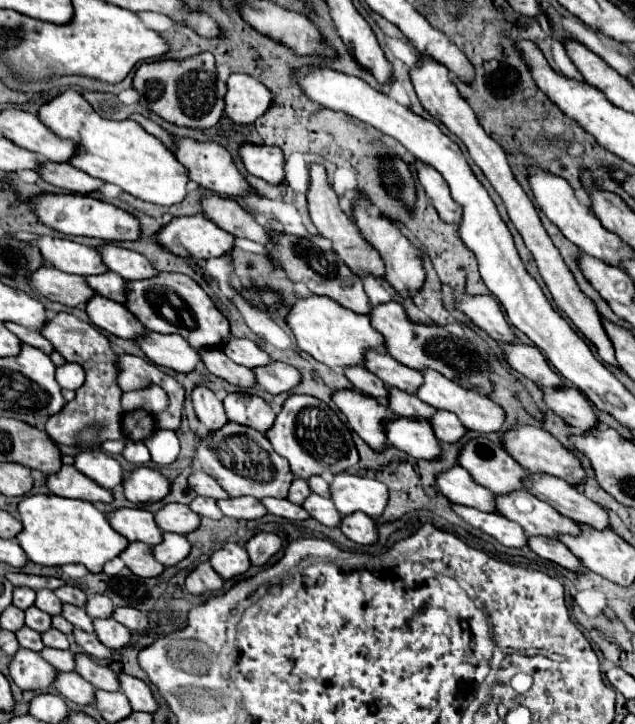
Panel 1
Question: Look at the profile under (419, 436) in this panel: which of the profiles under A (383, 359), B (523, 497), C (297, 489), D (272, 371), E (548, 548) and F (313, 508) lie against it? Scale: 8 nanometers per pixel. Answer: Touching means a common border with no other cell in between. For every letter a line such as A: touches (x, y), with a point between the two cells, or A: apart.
A: apart
B: apart
C: apart
D: apart
E: apart
F: apart

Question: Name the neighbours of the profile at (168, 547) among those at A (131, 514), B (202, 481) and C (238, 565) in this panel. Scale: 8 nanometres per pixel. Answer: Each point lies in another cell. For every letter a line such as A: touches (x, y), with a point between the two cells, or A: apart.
A: touches (160, 541)
B: apart
C: apart

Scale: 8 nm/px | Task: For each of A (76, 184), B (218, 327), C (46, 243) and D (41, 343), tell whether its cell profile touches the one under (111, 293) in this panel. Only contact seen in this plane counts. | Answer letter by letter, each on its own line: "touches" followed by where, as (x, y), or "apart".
A: apart
B: touches (125, 291)
C: touches (96, 273)
D: apart

